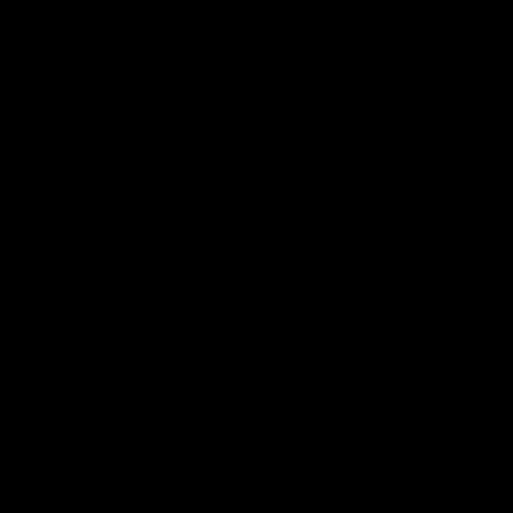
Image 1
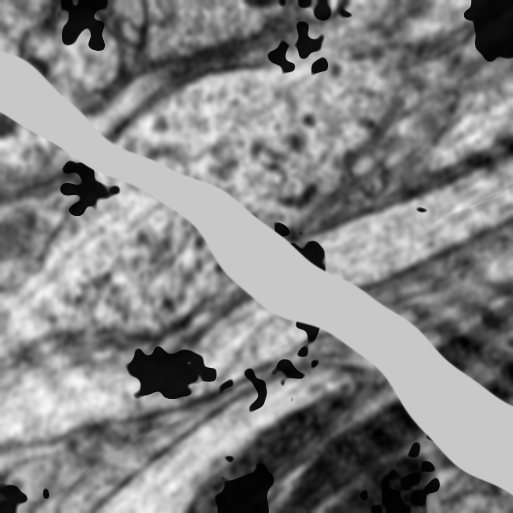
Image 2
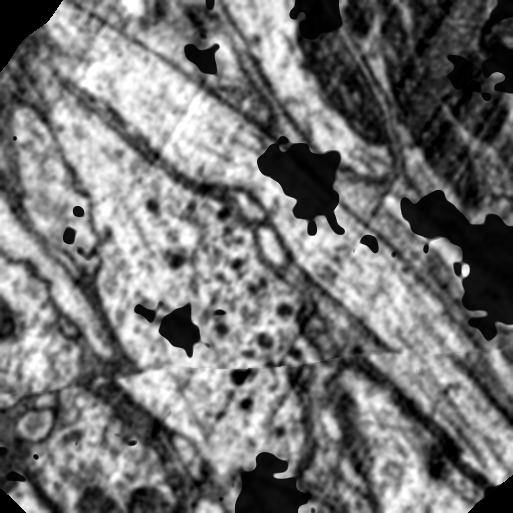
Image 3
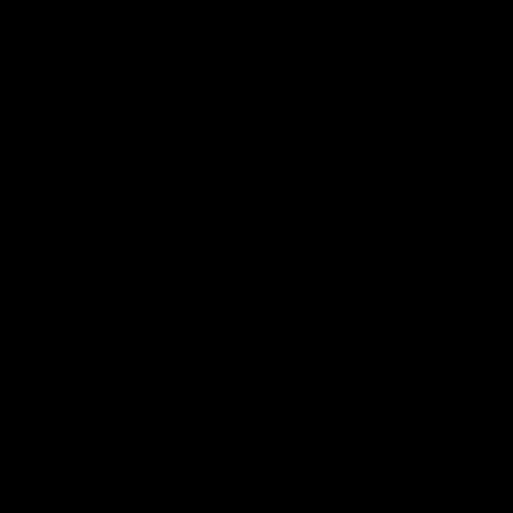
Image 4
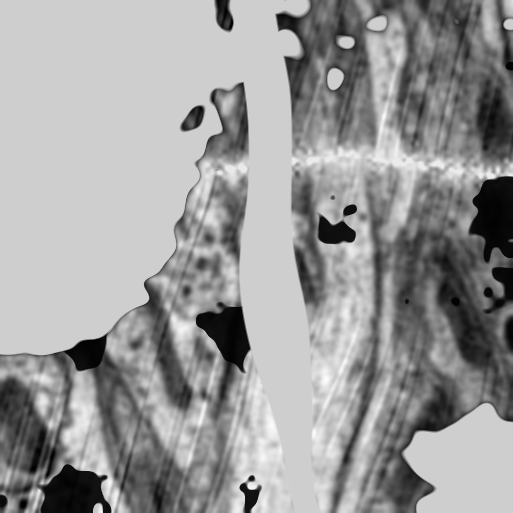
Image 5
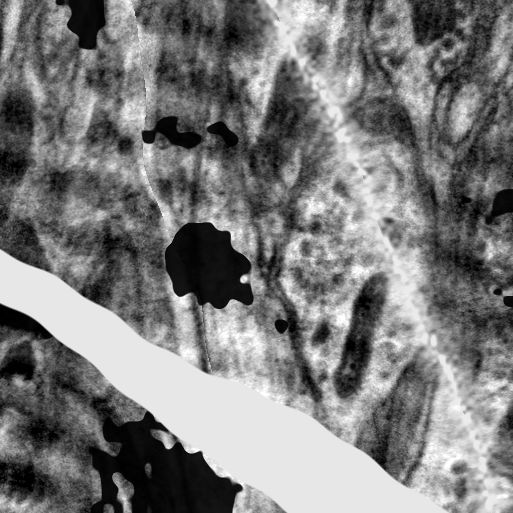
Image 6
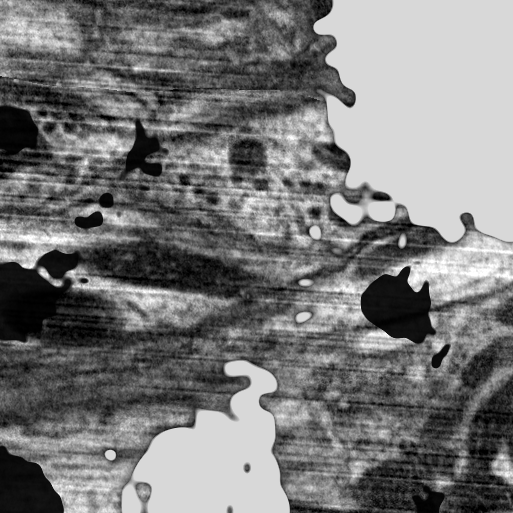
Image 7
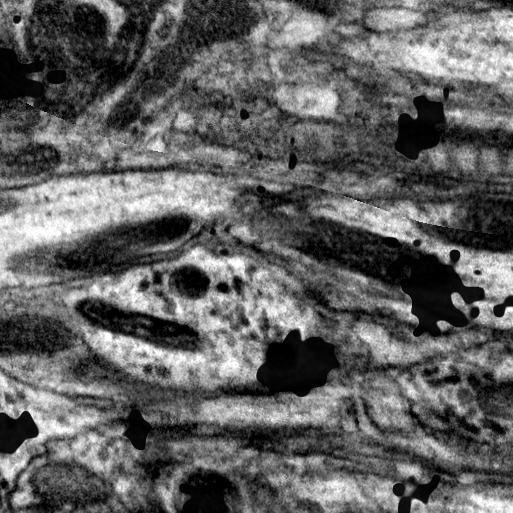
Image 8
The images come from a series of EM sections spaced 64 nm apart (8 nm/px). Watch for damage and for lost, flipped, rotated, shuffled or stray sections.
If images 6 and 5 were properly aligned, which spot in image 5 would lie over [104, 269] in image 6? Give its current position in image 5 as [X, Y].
[452, 290]

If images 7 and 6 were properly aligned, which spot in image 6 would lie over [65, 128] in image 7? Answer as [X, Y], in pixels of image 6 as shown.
[445, 60]

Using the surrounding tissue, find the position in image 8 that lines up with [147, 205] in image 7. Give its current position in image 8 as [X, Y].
[387, 320]

